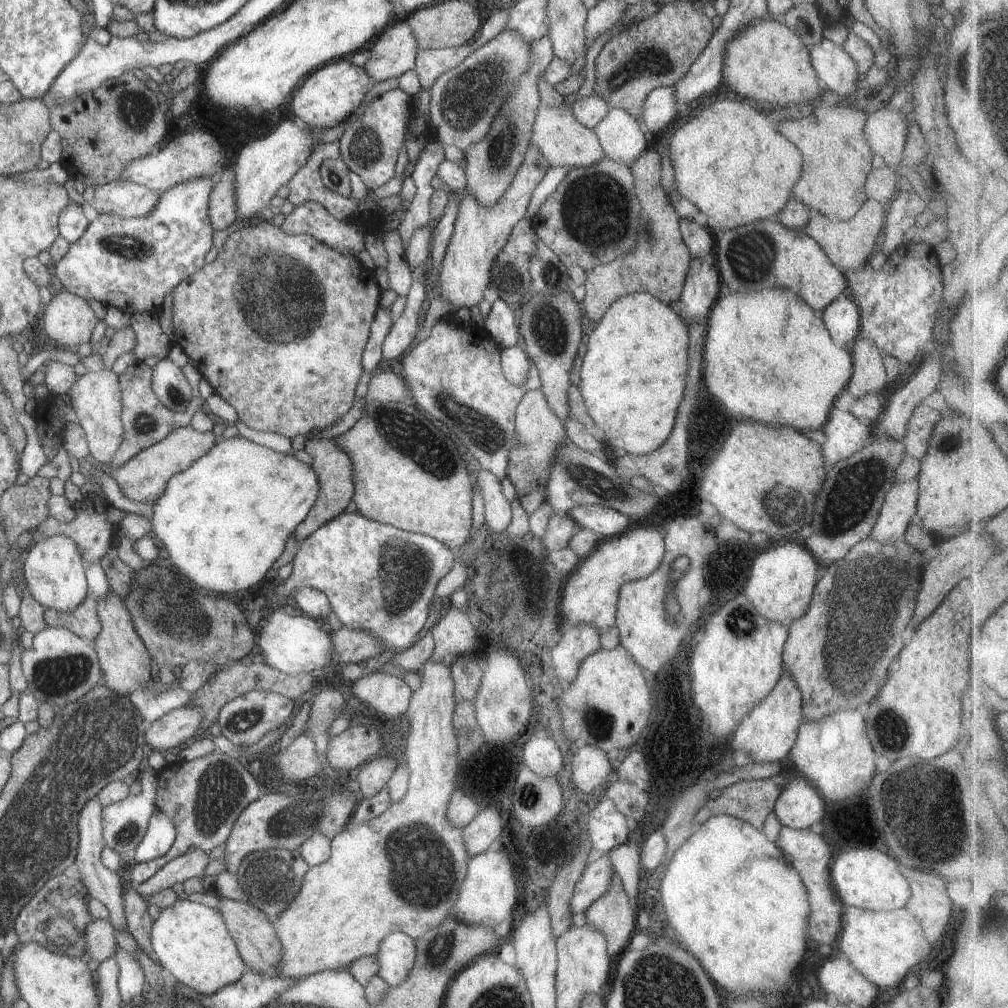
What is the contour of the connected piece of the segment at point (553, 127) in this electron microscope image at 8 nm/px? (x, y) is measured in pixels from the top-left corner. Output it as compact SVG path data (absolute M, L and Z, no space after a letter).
M540 103L538 105L532 127L531 144L542 153L550 167L587 167L606 157L595 131L581 125L575 119L571 108L564 104L546 106Z

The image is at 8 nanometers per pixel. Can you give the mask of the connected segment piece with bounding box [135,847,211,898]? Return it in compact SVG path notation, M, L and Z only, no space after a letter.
M190 847L188 852L167 862L158 870L156 875L145 883L136 886L136 892L146 898L160 891L172 889L174 884L186 882L186 880L190 880L194 876L202 878L210 861L208 854L203 850Z

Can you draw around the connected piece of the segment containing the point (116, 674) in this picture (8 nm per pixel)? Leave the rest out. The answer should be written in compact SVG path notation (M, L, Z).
M112 590L105 599L98 601L98 616L101 619L102 632L94 640L94 644L102 674L105 676L103 686L114 692L116 696L126 695L127 697L132 691L146 689L146 684L150 680L150 666L152 666L150 654L148 654L144 642L134 632L135 626L132 626L128 610L124 608L120 598Z

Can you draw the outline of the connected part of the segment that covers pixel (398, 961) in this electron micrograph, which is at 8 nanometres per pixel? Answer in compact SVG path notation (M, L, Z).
M400 931L386 935L379 944L379 974L390 987L408 978L415 963L415 940Z

